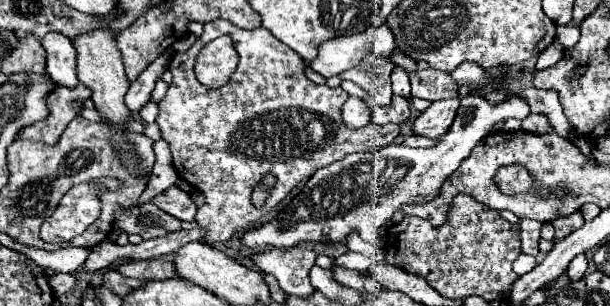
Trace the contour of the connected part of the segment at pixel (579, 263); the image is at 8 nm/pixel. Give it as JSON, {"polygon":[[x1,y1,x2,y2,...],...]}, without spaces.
{"polygon":[[586,255,574,257,572,263,570,263,568,269,566,269,570,281,580,281,580,279,584,277,584,273,586,273,586,267,588,267,588,259,586,259]]}

